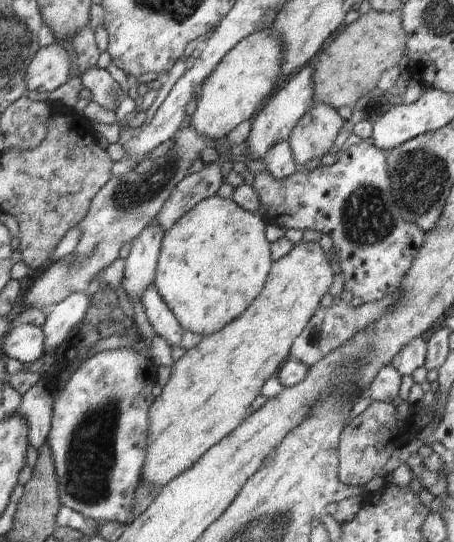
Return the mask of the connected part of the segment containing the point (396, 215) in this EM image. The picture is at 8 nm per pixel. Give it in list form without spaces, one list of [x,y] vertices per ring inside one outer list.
[[[363,140],[359,144],[355,144],[344,153],[333,165],[323,166],[319,165],[313,171],[307,171],[300,169],[299,171],[291,174],[289,178],[276,180],[267,170],[260,173],[258,176],[255,176],[253,181],[252,188],[257,192],[259,201],[260,201],[260,215],[265,219],[266,223],[279,225],[280,227],[285,227],[286,229],[295,228],[295,229],[315,229],[315,231],[321,231],[327,233],[331,237],[333,242],[334,251],[338,253],[339,257],[339,267],[343,272],[344,289],[352,293],[353,297],[361,297],[364,303],[373,303],[383,299],[386,295],[397,292],[401,280],[407,270],[410,268],[412,259],[417,255],[417,250],[423,245],[423,238],[425,237],[424,231],[414,223],[404,220],[404,217],[401,217],[399,206],[395,203],[391,184],[390,184],[390,175],[389,170],[387,169],[386,157],[384,156],[384,150],[377,149],[371,141]]]

